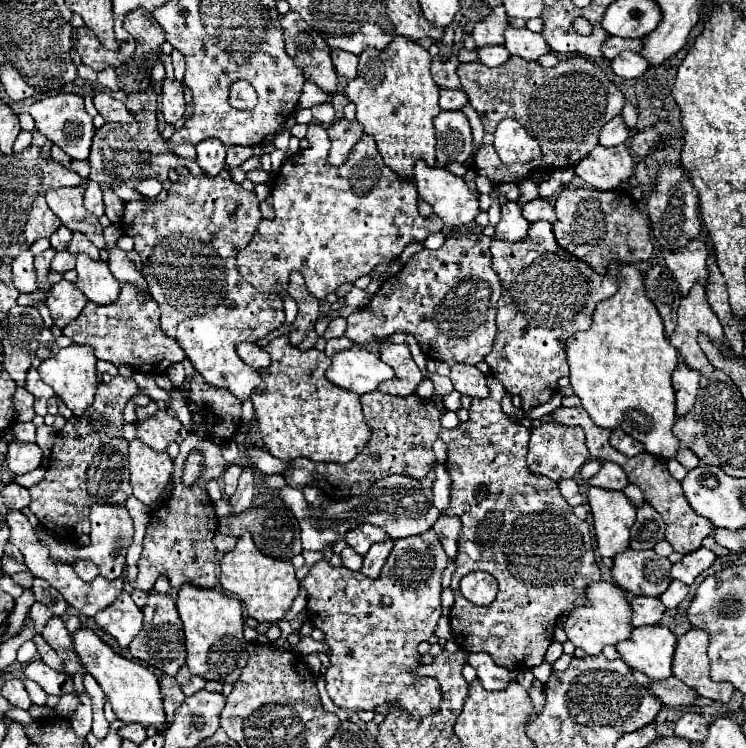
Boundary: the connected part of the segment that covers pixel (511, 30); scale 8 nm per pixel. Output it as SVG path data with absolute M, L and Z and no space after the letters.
M508 25L504 37L506 37L504 45L510 51L510 55L518 55L526 61L538 61L542 55L546 55L550 51L544 37L540 33L532 33L526 27L516 29L516 27Z

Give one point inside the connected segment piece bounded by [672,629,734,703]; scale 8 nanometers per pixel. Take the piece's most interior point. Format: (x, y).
(691, 665)

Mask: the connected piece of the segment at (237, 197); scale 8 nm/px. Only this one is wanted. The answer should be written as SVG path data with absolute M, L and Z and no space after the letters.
M224 169L220 175L184 175L172 183L168 199L162 203L128 201L122 217L122 227L126 235L134 239L134 249L140 253L144 267L142 273L148 281L148 293L160 305L160 325L168 337L174 337L186 351L194 369L214 387L224 387L232 391L240 401L248 399L254 389L264 389L260 373L248 367L236 355L234 345L242 341L258 341L272 329L284 323L284 305L276 293L260 293L256 287L246 283L236 269L236 255L252 239L258 223L262 221L258 209L258 197L230 179Z

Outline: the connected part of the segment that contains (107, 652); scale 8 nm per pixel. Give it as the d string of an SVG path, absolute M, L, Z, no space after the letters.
M80 627L78 631L74 631L72 639L74 639L74 649L80 657L80 663L100 683L102 691L110 699L110 705L112 705L116 717L122 719L124 723L140 723L144 727L154 725L154 727L158 727L158 731L162 731L164 709L162 709L162 697L160 697L160 689L158 689L158 677L152 671L144 669L140 663L118 655L108 643L104 643L88 627Z

